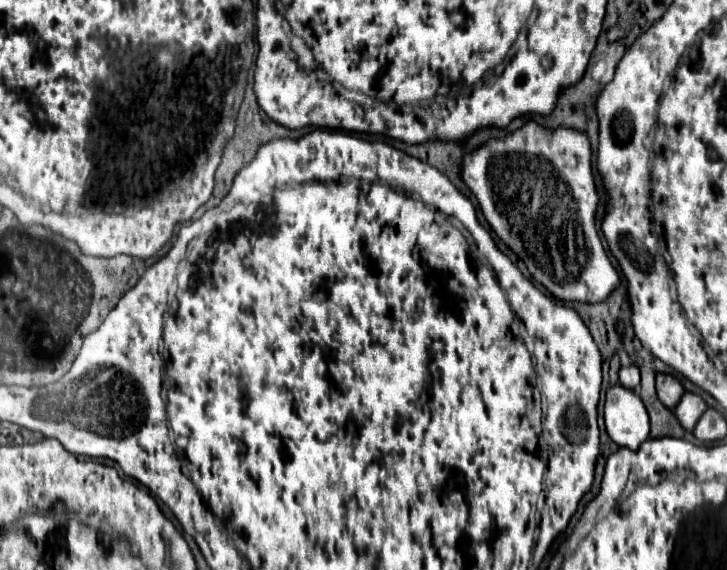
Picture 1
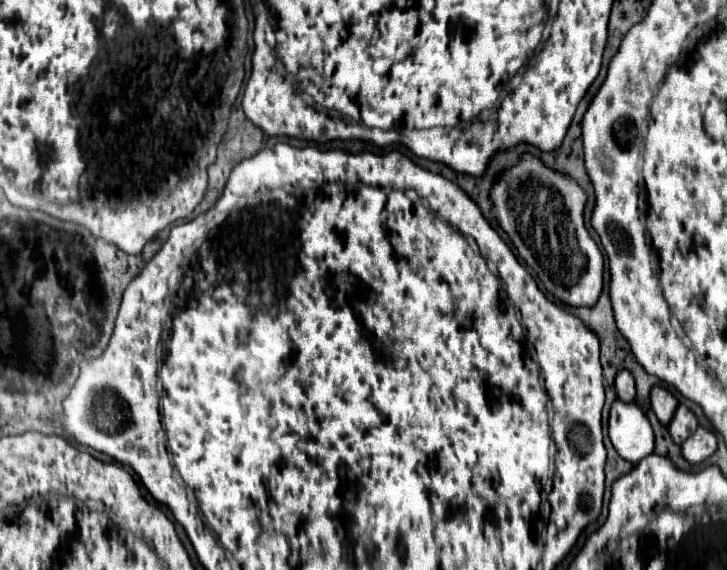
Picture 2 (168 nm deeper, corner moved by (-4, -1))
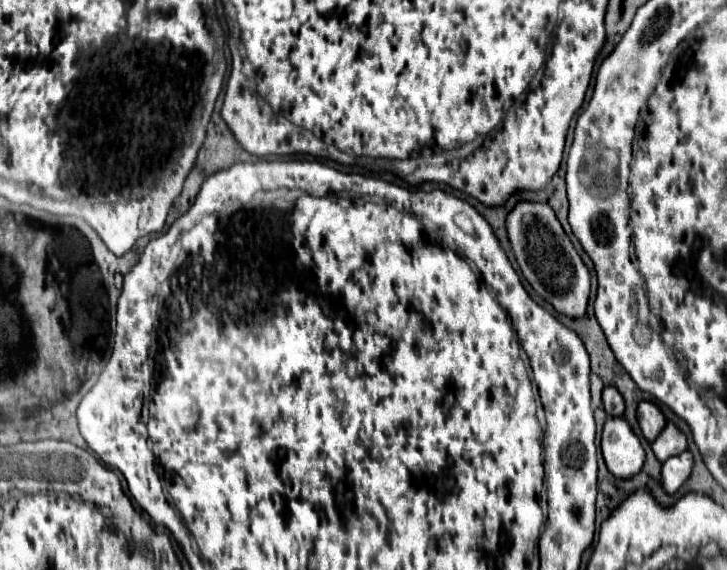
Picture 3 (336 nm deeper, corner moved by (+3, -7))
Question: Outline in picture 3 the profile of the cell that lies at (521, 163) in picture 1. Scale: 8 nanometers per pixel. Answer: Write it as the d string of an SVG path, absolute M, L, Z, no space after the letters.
M519 203L507 217L507 233L517 263L533 291L551 303L557 313L573 319L583 317L589 301L591 275L551 207L543 203Z

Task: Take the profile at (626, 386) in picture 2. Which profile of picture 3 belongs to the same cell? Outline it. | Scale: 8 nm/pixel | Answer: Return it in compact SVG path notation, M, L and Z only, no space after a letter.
M605 387L603 391L603 407L609 417L621 417L625 411L625 401L615 387Z

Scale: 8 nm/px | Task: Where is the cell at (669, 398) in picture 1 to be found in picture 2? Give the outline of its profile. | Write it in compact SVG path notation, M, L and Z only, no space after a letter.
M654 387L650 399L652 399L652 409L654 409L658 421L662 425L668 425L676 413L676 407L678 407L676 397L664 387Z

